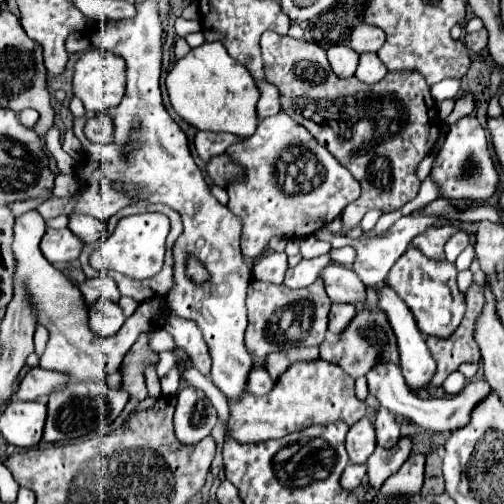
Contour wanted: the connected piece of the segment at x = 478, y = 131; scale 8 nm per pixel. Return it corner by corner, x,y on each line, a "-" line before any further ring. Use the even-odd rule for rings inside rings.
462,117
456,125
450,127
444,145
436,155
432,177
440,185
440,195
448,199
466,199
470,203
482,203
494,195
498,185
498,173
488,153
486,131
476,117

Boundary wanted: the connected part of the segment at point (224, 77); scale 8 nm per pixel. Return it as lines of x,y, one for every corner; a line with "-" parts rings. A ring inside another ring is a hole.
204,43
196,49
190,49
190,53
182,59
176,59
176,63
172,65
172,69
166,75
166,89
168,89
168,97
170,103
174,107
174,111
190,125
194,125
196,129
208,129
208,131
228,131
228,133
236,133
242,137
250,137
256,131
256,101
260,97
254,77
250,75
250,71
238,63
236,59
232,59
228,55
228,51
224,49
222,43

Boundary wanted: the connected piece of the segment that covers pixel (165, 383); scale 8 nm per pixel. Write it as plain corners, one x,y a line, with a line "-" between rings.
176,365
160,383
162,383
162,395
174,397
178,393
178,381
180,381
180,365

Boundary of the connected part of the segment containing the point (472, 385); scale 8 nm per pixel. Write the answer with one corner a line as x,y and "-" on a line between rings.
380,361
376,363
368,373
366,373
366,379
368,379
368,389
370,389
370,395
376,397
380,401
382,407
386,407
390,413
394,415
402,415
406,419
410,419
412,423
420,425
422,429
426,431
454,431
458,427
464,427
470,419
470,411
476,407
476,403
480,399
484,399
488,393
490,393
490,387
484,379
472,379
466,383
466,387
458,393
458,395
452,395
452,397
442,397
442,399
436,399
436,397
430,397
430,399
420,399
418,395
414,395
410,391
410,387
406,385
404,381
404,375
400,371
400,365
398,363
392,363
392,361

